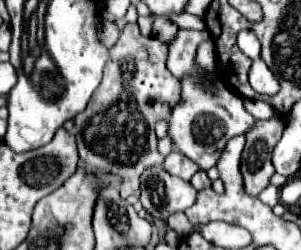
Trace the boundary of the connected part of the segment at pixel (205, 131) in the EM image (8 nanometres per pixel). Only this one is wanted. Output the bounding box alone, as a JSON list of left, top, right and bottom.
[170,41,254,171]

